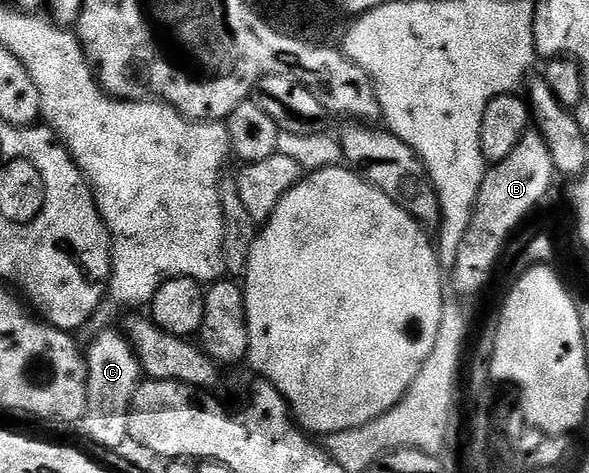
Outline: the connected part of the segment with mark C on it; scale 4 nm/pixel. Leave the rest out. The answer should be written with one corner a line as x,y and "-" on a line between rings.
104,329
89,343
90,346
86,348
88,404
87,412
81,418
80,428
100,447
116,452
129,438
129,409
142,381
142,367
132,345
119,329

